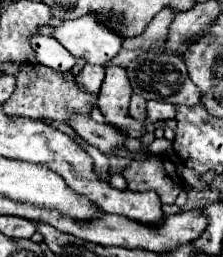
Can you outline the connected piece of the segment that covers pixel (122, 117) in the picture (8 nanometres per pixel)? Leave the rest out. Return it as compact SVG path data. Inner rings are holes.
M107 66L105 80L99 90L97 108L105 116L105 122L119 128L129 138L141 138L145 126L133 118L129 118L129 98L131 86L125 76L125 68L121 66Z

